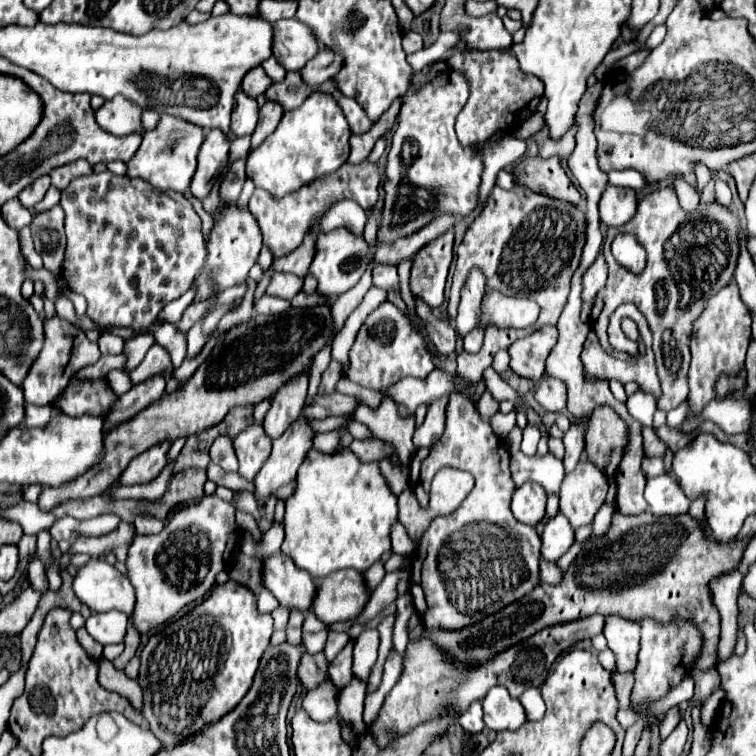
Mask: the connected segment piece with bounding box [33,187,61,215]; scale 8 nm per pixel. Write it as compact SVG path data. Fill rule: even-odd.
M49 187L47 195L43 197L43 201L39 201L39 203L35 205L33 213L35 213L35 215L39 215L39 211L49 211L51 207L55 207L55 205L59 203L59 199L61 199L61 191L59 191L57 187Z

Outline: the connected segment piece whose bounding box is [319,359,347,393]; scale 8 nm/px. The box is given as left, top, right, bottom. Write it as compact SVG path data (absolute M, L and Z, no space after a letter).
M331 359L329 367L323 371L321 385L319 385L319 393L331 393L331 391L335 391L337 381L339 381L339 379L343 379L343 377L347 377L347 369L345 369L339 361Z

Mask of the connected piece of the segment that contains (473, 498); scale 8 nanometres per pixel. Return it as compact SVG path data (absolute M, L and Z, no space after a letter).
M453 394L447 405L445 433L433 447L419 449L409 463L409 483L421 507L429 505L431 479L439 469L455 467L461 471L469 471L475 477L475 487L471 495L461 503L461 507L457 507L449 515L435 517L417 545L413 573L409 579L409 593L413 597L417 613L421 615L425 631L459 631L463 627L471 627L479 623L479 619L501 611L503 607L507 607L507 603L521 599L539 583L541 539L535 527L519 523L509 509L509 501L515 491L515 483L509 471L509 459L509 451L493 433L489 423L480 418L475 404L465 395Z

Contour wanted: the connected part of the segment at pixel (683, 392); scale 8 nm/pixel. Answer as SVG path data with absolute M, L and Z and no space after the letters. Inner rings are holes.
M673 185L655 189L645 199L641 199L635 215L623 227L607 229L607 237L603 241L603 255L609 265L609 279L607 285L597 293L597 299L593 303L591 325L593 329L597 329L603 349L617 359L625 359L625 353L613 351L613 347L609 345L607 323L609 315L621 303L637 305L637 309L647 317L649 329L653 333L657 375L663 387L659 409L663 411L671 411L673 407L687 399L689 387L685 381L687 379L685 369L689 369L689 337L693 331L693 323L697 315L703 313L707 299L719 293L733 277L739 255L737 235L739 221L729 209L721 207L719 203L713 203L699 205L695 215L687 215L679 205L679 197ZM621 231L633 233L647 251L647 265L641 273L631 273L627 267L619 265L611 255L609 245L613 237Z

